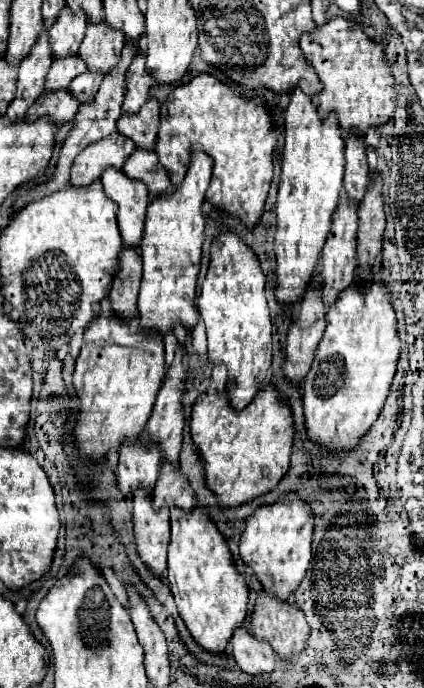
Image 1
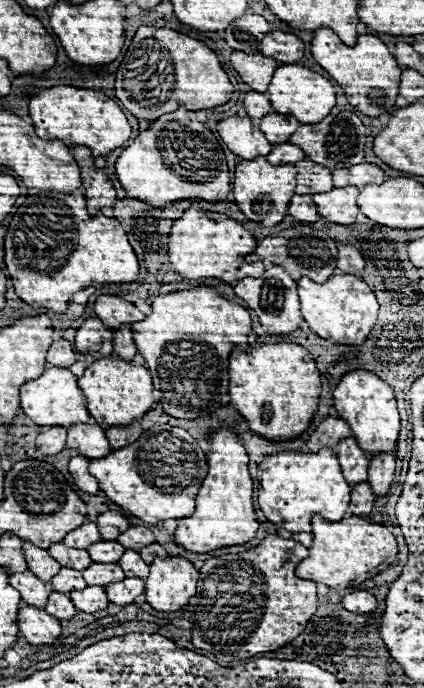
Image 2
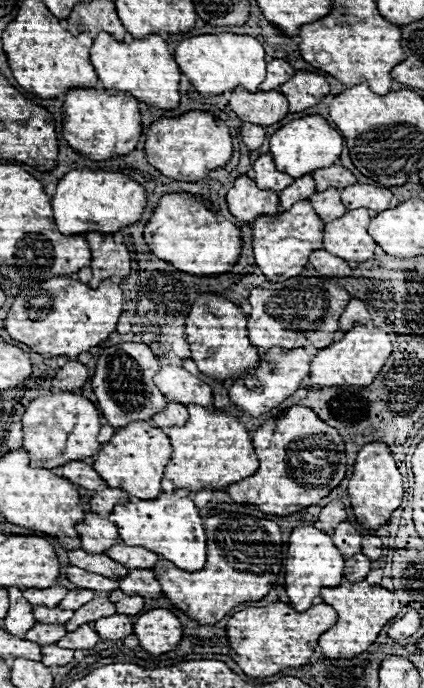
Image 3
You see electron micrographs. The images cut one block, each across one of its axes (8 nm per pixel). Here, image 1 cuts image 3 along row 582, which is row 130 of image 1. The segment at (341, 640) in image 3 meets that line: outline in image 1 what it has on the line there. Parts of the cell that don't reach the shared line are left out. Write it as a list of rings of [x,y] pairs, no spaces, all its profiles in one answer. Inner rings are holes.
[[[332,18],[322,28],[316,28],[312,34],[304,34],[300,38],[300,48],[304,58],[314,66],[324,90],[318,94],[318,116],[328,118],[332,112],[336,114],[338,126],[342,128],[342,138],[358,136],[364,138],[370,126],[384,126],[392,120],[396,108],[396,92],[394,92],[394,78],[390,74],[390,64],[384,58],[384,46],[370,40],[360,26],[350,26],[344,18]]]

